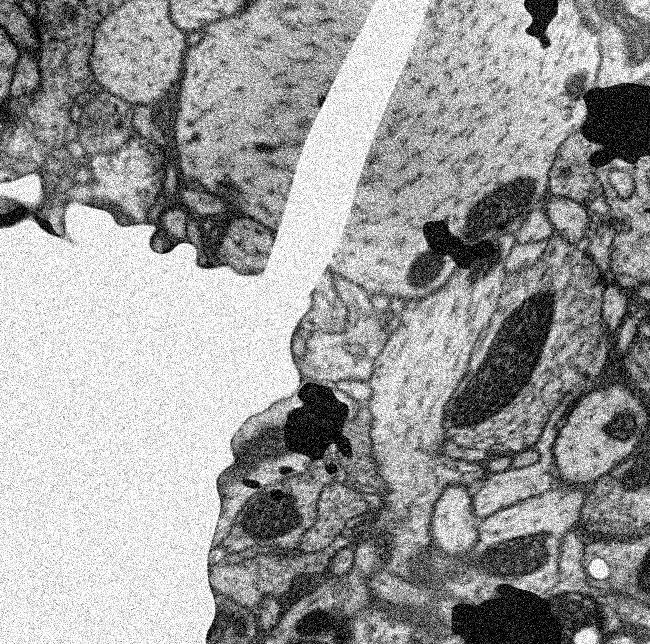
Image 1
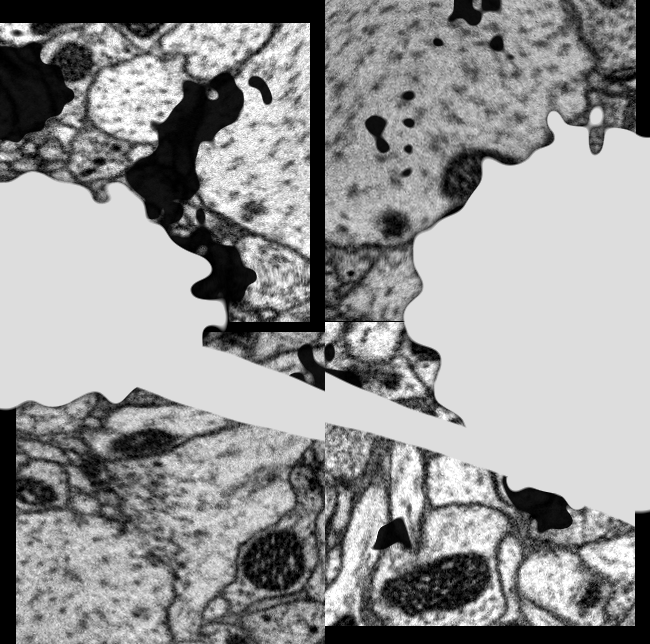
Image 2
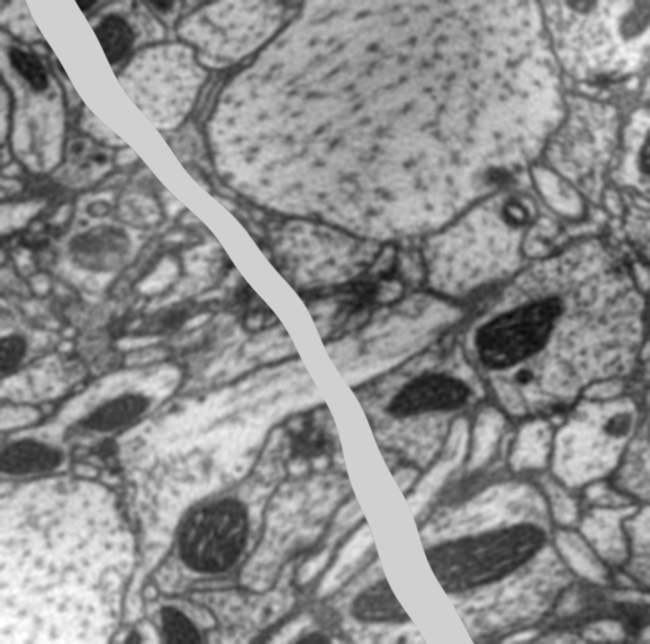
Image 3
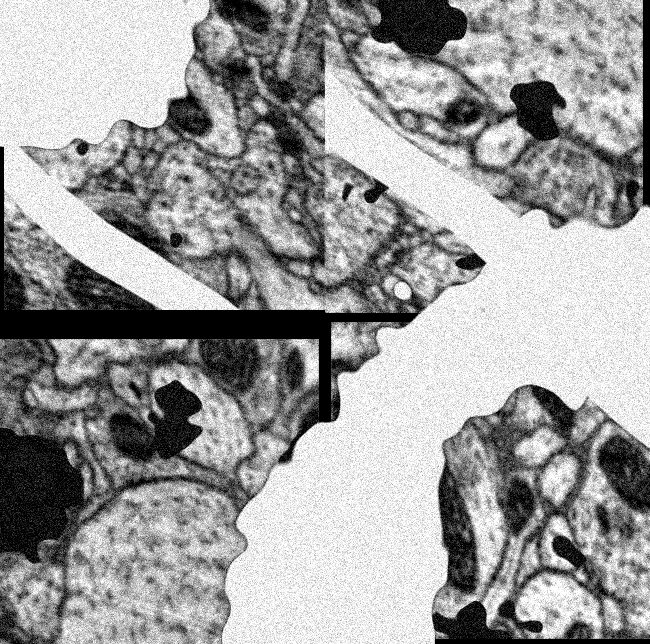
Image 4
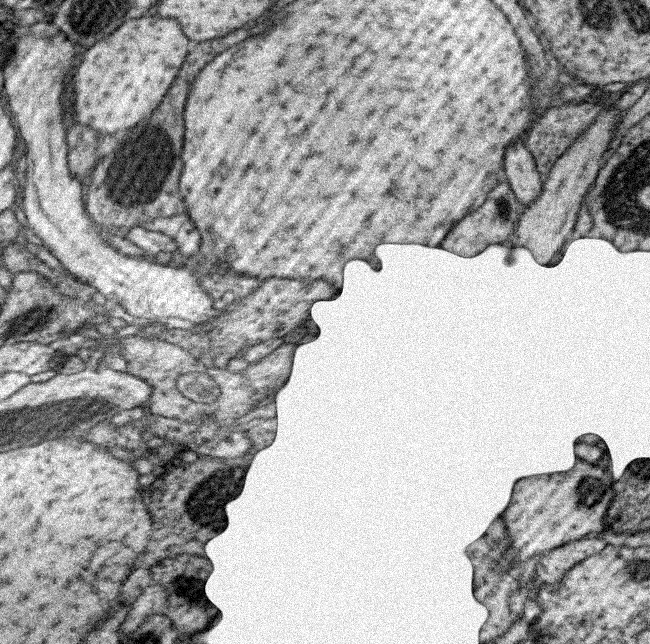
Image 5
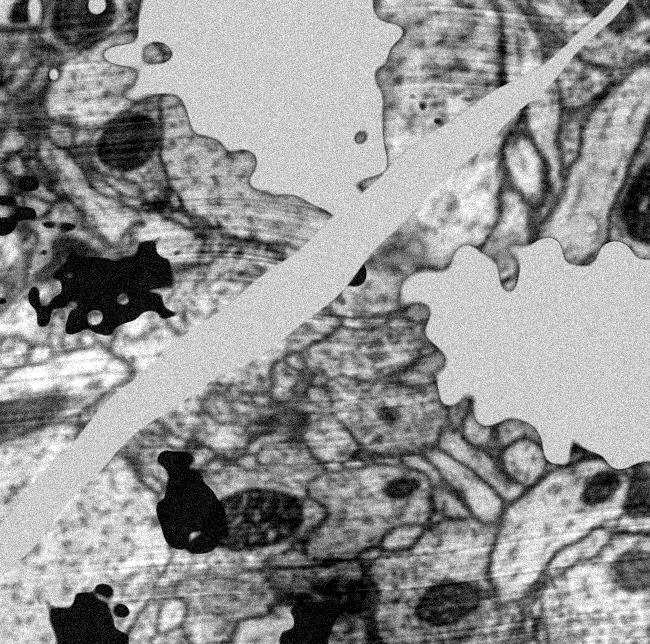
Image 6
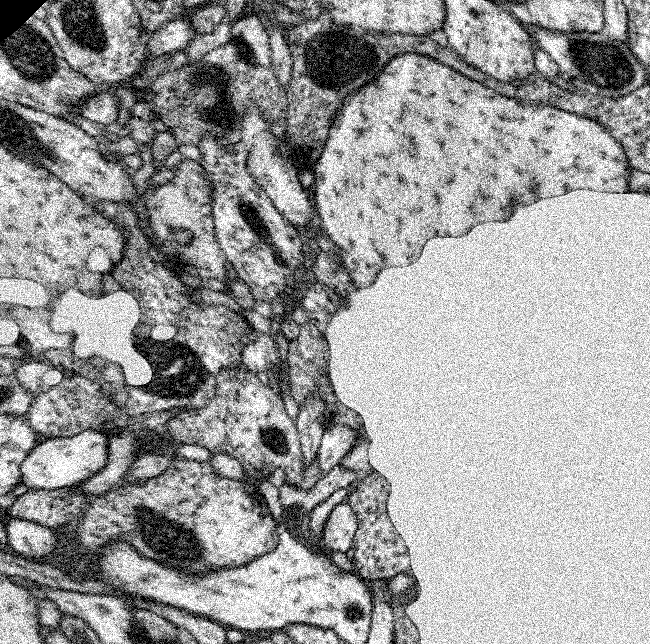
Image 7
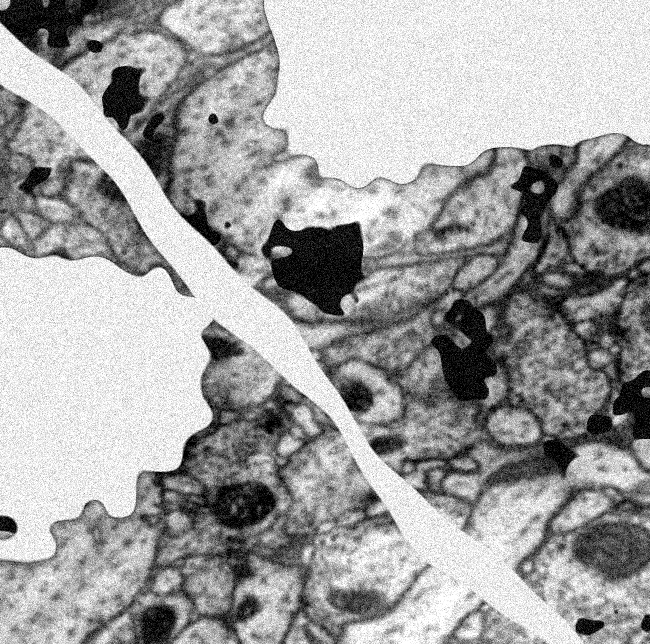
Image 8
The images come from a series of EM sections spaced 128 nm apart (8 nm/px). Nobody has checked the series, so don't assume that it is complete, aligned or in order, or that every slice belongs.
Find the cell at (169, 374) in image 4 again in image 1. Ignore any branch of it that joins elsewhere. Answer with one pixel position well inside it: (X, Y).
(135, 53)

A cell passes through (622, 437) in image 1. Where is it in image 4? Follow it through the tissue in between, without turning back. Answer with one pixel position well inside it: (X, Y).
(554, 613)

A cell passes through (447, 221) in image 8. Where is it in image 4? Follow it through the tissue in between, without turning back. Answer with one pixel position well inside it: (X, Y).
(409, 83)

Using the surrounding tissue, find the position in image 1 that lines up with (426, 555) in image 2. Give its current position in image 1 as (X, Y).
(466, 540)

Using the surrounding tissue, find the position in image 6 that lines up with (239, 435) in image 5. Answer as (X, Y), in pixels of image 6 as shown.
(262, 460)

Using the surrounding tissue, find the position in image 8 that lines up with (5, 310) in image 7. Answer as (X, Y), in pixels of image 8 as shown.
(100, 575)

